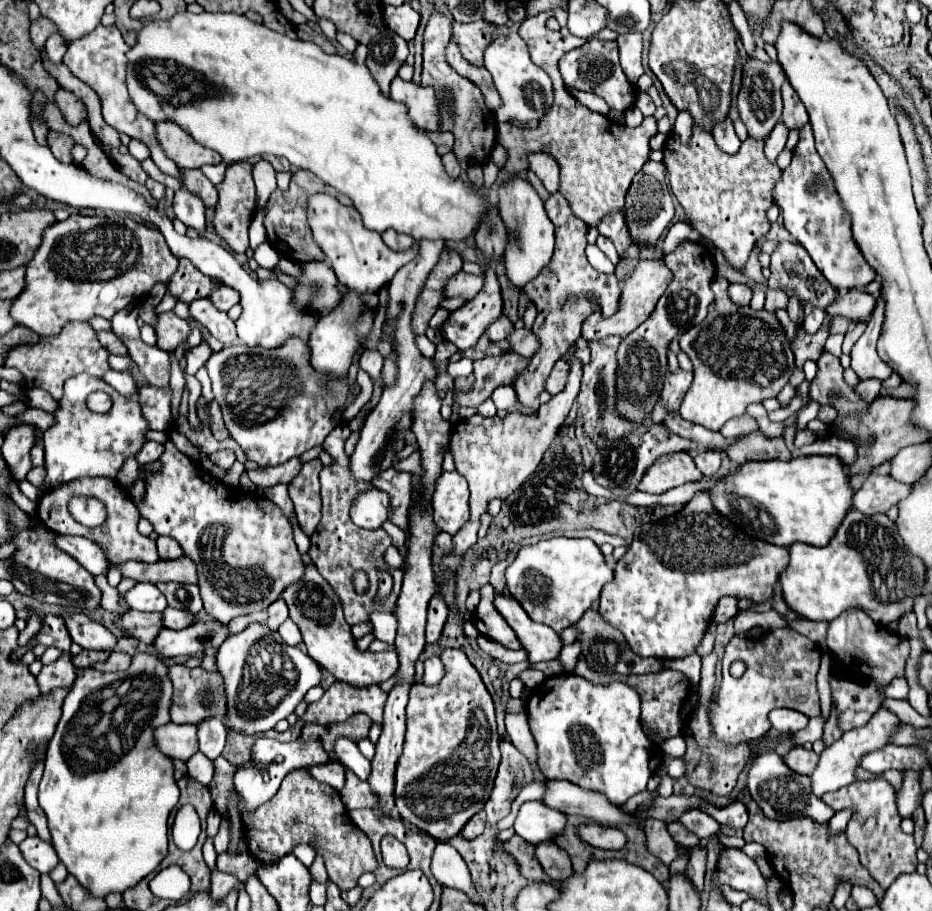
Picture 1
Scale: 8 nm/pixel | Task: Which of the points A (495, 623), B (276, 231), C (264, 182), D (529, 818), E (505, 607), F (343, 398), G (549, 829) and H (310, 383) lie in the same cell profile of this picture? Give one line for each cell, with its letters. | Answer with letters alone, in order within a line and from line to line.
A
B
C
D G
E
F H

